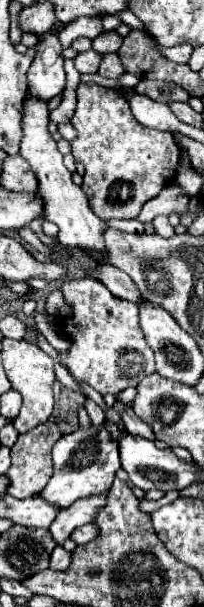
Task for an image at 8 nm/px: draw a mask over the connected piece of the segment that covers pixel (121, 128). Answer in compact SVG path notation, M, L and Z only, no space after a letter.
M80 84L78 90L78 106L72 116L72 126L78 132L78 138L72 142L72 156L84 164L84 182L82 190L88 196L90 208L96 216L102 220L112 218L136 218L142 210L142 206L158 196L158 192L174 178L174 172L178 168L180 160L180 148L172 136L172 132L160 132L142 126L128 106L126 96L120 92L114 92L112 88L104 88L98 84Z

